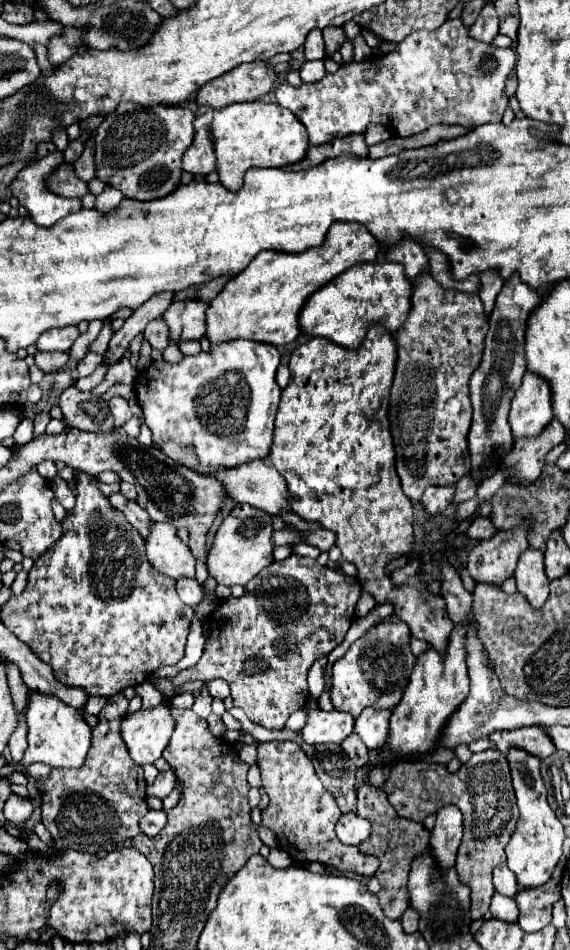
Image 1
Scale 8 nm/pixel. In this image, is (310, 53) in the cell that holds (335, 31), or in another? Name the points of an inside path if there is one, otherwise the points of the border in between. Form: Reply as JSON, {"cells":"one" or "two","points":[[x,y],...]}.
{"cells":"two","points":[[323,31],[323,40],[325,45],[324,59]]}

